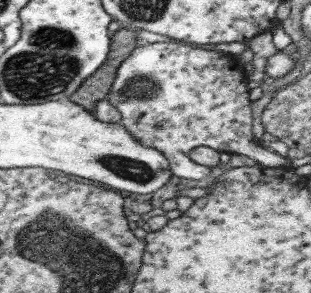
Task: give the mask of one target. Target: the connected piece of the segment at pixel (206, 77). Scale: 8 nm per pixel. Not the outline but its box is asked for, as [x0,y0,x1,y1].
[106,43,290,181]

